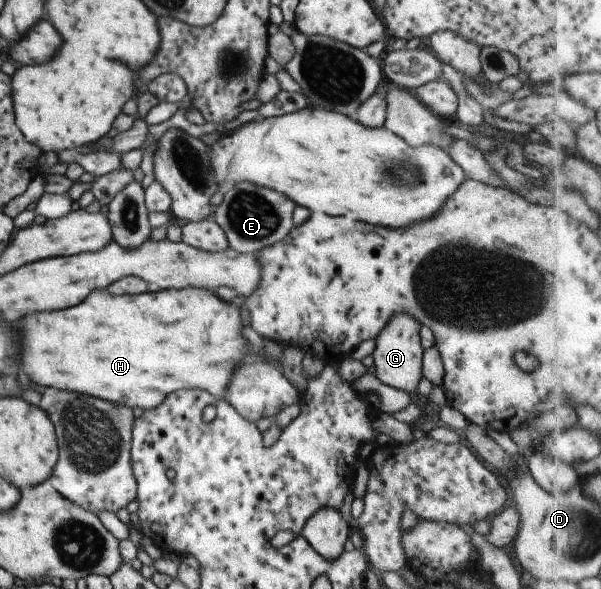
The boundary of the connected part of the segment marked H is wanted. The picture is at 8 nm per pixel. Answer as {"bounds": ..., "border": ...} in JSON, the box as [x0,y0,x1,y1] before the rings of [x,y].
{"bounds":[18,288,250,410],"border":[[[184,288],[181,290],[150,290],[141,294],[131,296],[113,296],[109,293],[102,293],[99,290],[92,290],[82,303],[78,303],[76,307],[68,307],[62,311],[52,311],[52,313],[34,313],[30,317],[24,317],[20,321],[20,341],[22,341],[22,353],[20,353],[20,367],[18,367],[18,375],[20,379],[32,381],[36,385],[44,385],[44,387],[56,387],[56,389],[64,389],[64,391],[74,391],[74,393],[82,393],[82,395],[90,395],[90,397],[98,397],[98,399],[106,399],[110,403],[116,405],[132,407],[140,407],[147,410],[163,402],[163,399],[176,389],[196,389],[207,391],[216,399],[222,400],[228,387],[228,379],[232,375],[232,369],[236,363],[240,363],[242,357],[250,355],[248,343],[240,337],[240,309],[236,305],[224,303],[213,290],[204,288]]]}

